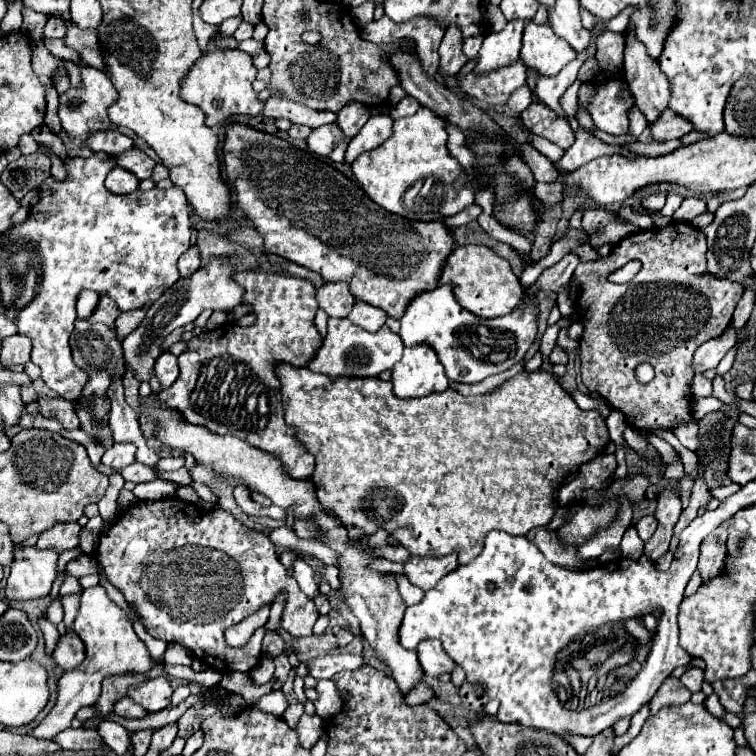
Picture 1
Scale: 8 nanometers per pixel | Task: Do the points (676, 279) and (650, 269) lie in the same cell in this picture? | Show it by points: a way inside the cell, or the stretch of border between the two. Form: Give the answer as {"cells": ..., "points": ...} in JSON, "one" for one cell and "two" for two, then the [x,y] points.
{"cells":"one","points":[[664,273]]}

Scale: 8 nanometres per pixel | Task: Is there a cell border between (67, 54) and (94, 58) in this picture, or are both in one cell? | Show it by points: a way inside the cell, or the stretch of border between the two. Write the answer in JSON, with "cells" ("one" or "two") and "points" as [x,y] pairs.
{"cells":"two","points":[[64,38],[65,44],[69,48],[76,50],[80,54],[81,60],[86,65]]}

